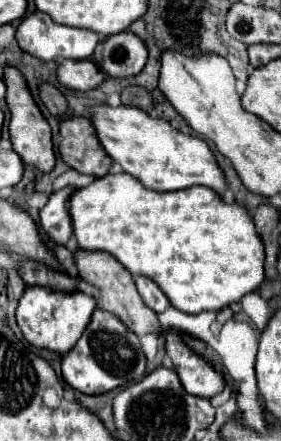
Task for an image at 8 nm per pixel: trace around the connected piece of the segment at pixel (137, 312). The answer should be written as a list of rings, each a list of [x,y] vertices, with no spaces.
[[[77,248],[75,250],[75,264],[79,270],[79,278],[101,290],[101,300],[97,302],[99,308],[119,316],[121,322],[137,336],[143,336],[149,332],[163,332],[163,328],[157,320],[157,314],[151,308],[147,308],[147,304],[141,300],[131,272],[127,272],[123,268],[123,264],[119,264],[111,254],[107,254],[107,252],[81,252],[81,248]]]

